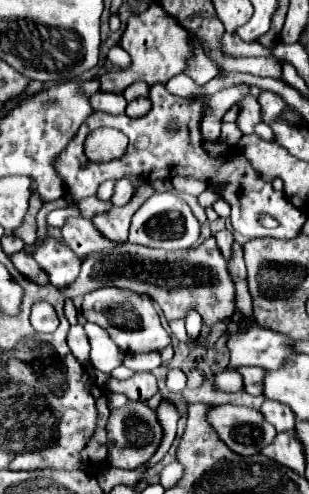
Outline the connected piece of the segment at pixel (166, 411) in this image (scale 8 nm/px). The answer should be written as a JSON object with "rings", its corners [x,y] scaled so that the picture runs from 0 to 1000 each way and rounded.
{"rings":[[[518,814],[518,822],[511,822],[511,854],[524,862],[531,883],[524,883],[524,895],[518,895],[511,911],[498,915],[498,923],[472,935],[472,947],[492,947],[498,939],[511,939],[531,927],[531,919],[544,915],[544,907],[550,907],[563,883],[570,883],[570,854],[576,854],[579,846],[576,830],[563,822],[550,822],[537,814]]]}

